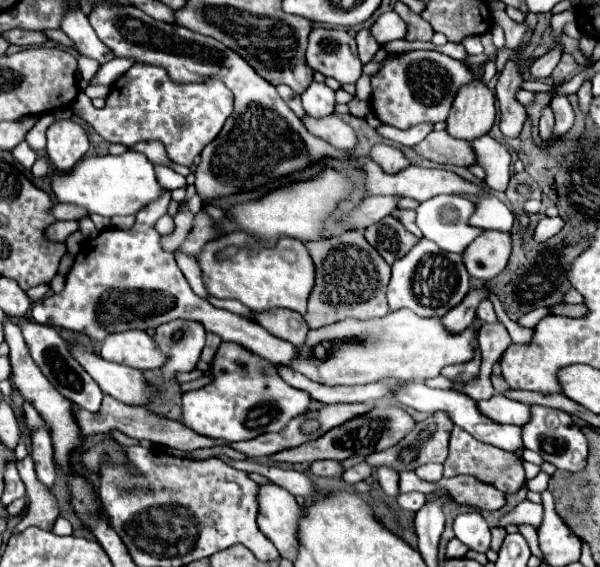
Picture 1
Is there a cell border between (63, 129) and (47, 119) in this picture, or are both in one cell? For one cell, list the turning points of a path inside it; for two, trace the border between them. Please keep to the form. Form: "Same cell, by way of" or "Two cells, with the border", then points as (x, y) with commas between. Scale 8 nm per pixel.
Two cells, with the border (44, 156), (45, 149), (47, 146), (46, 132), (47, 129), (50, 127), (50, 124), (53, 124), (56, 119)

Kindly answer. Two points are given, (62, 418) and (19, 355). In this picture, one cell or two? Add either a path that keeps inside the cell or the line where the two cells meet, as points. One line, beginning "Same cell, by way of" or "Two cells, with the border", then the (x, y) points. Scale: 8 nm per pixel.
Same cell, by way of (46, 387)

